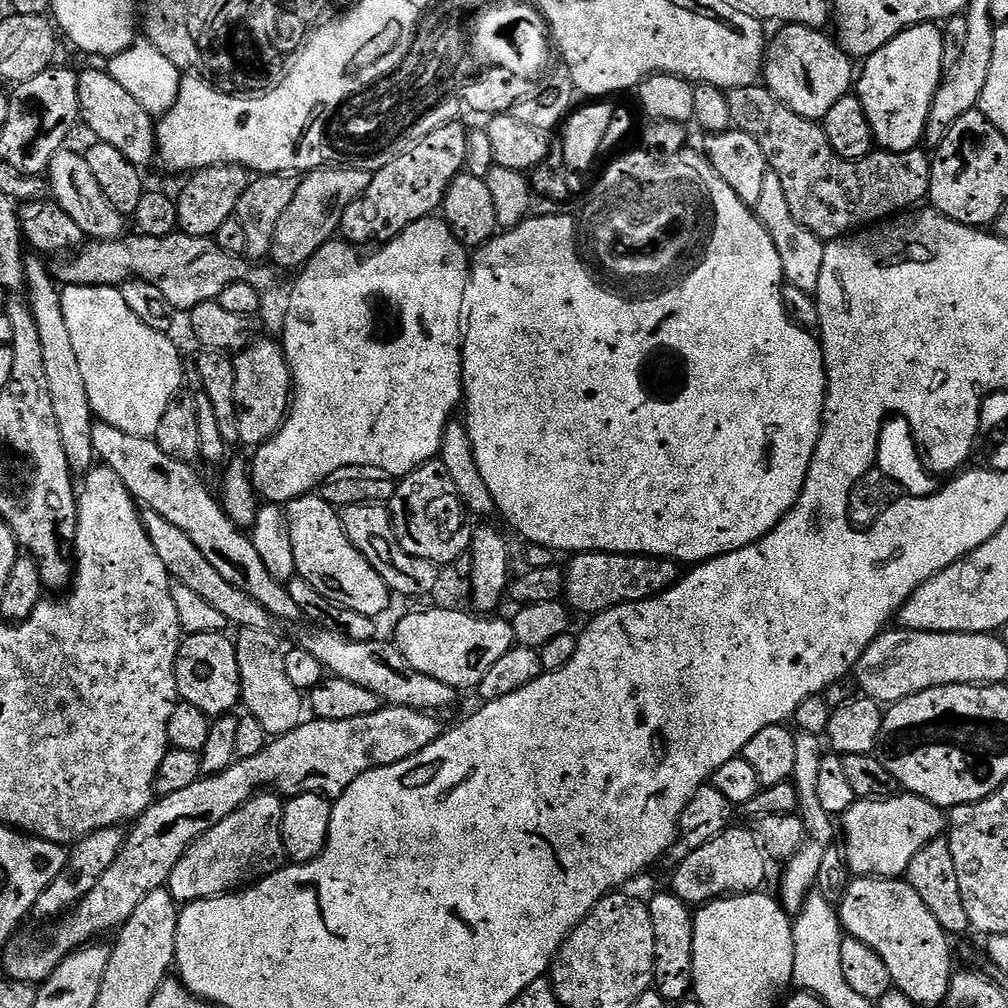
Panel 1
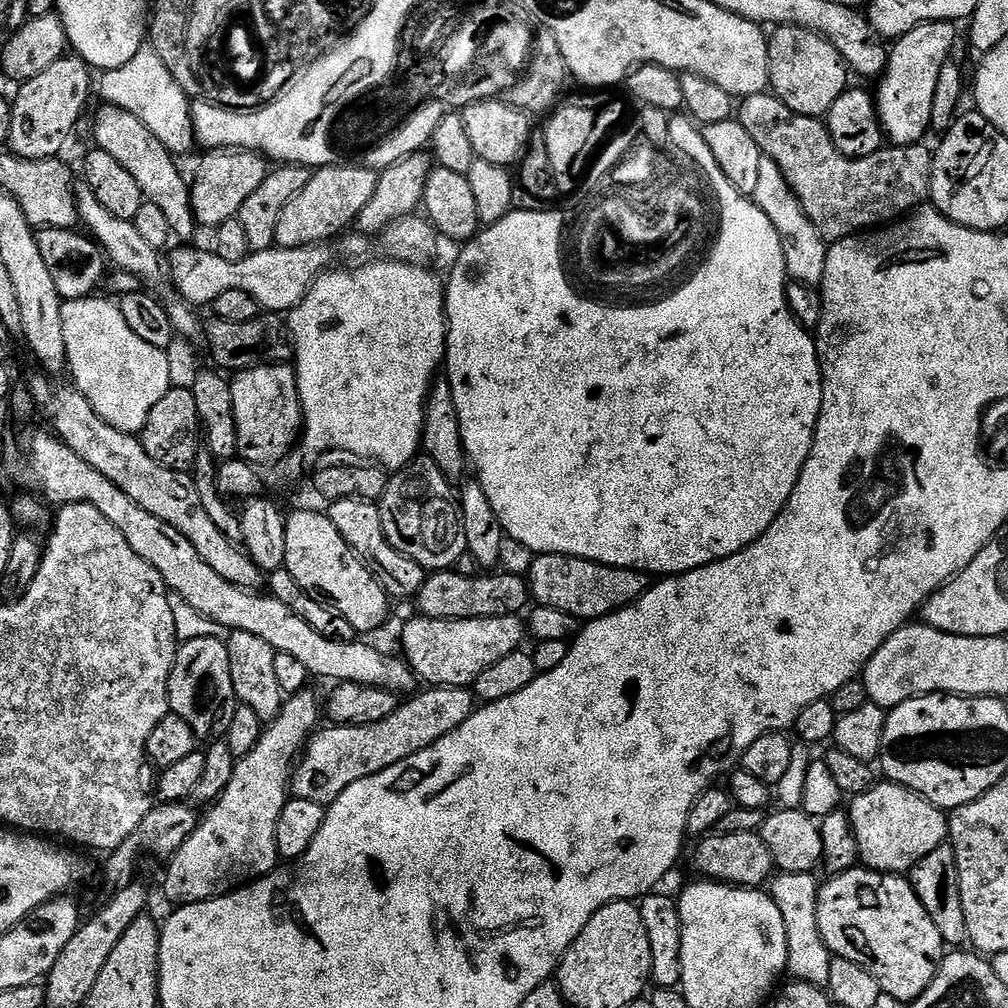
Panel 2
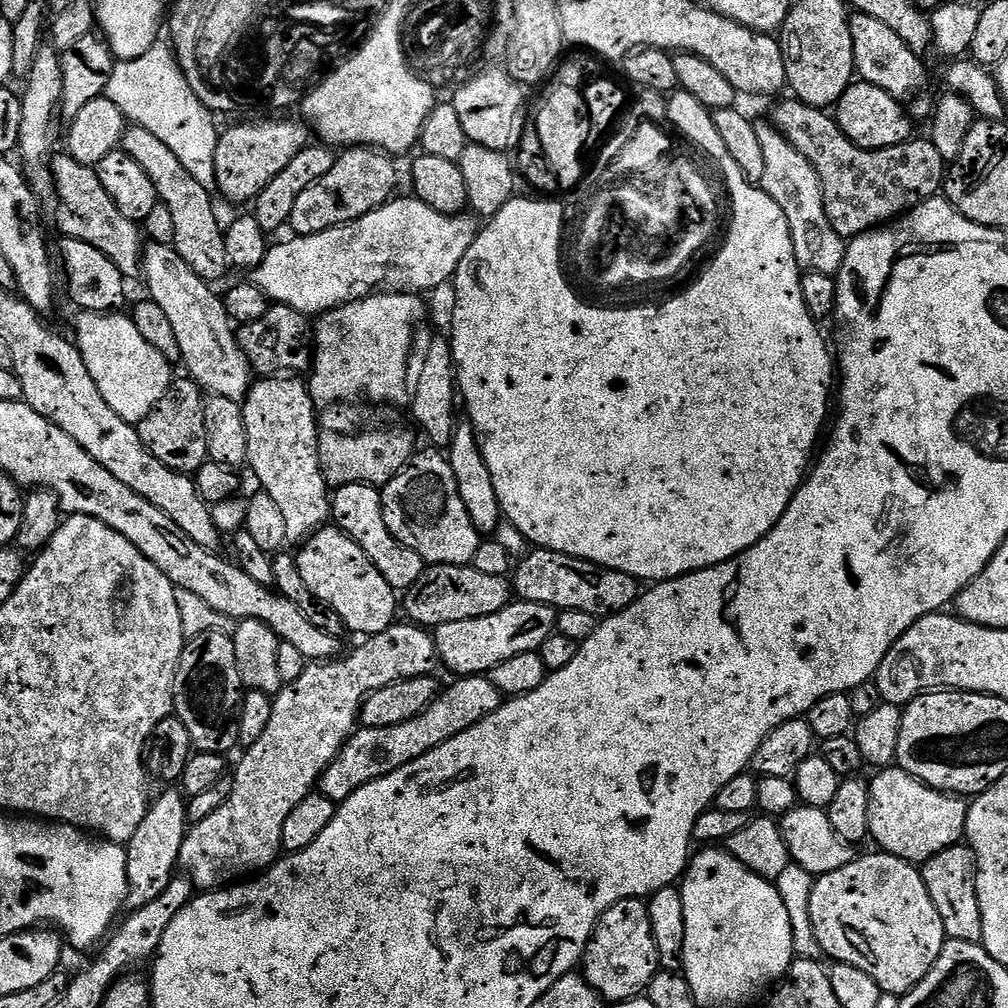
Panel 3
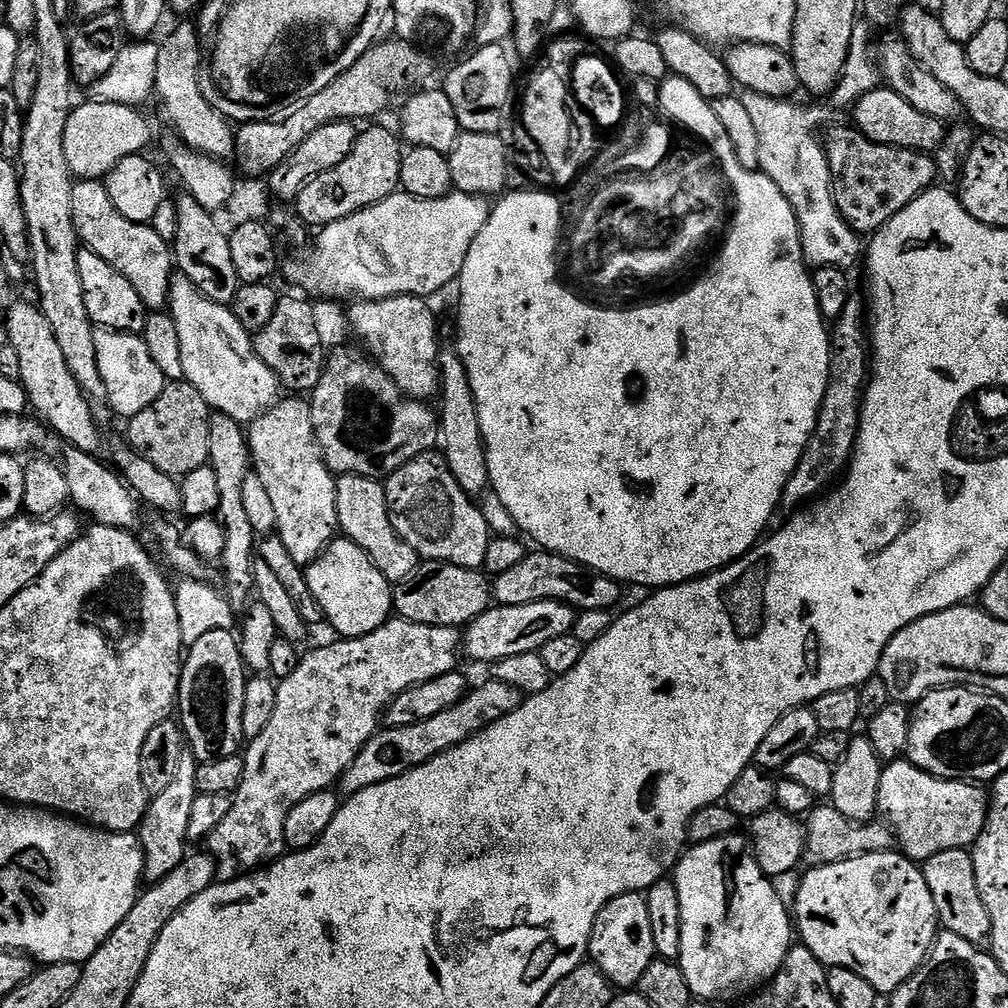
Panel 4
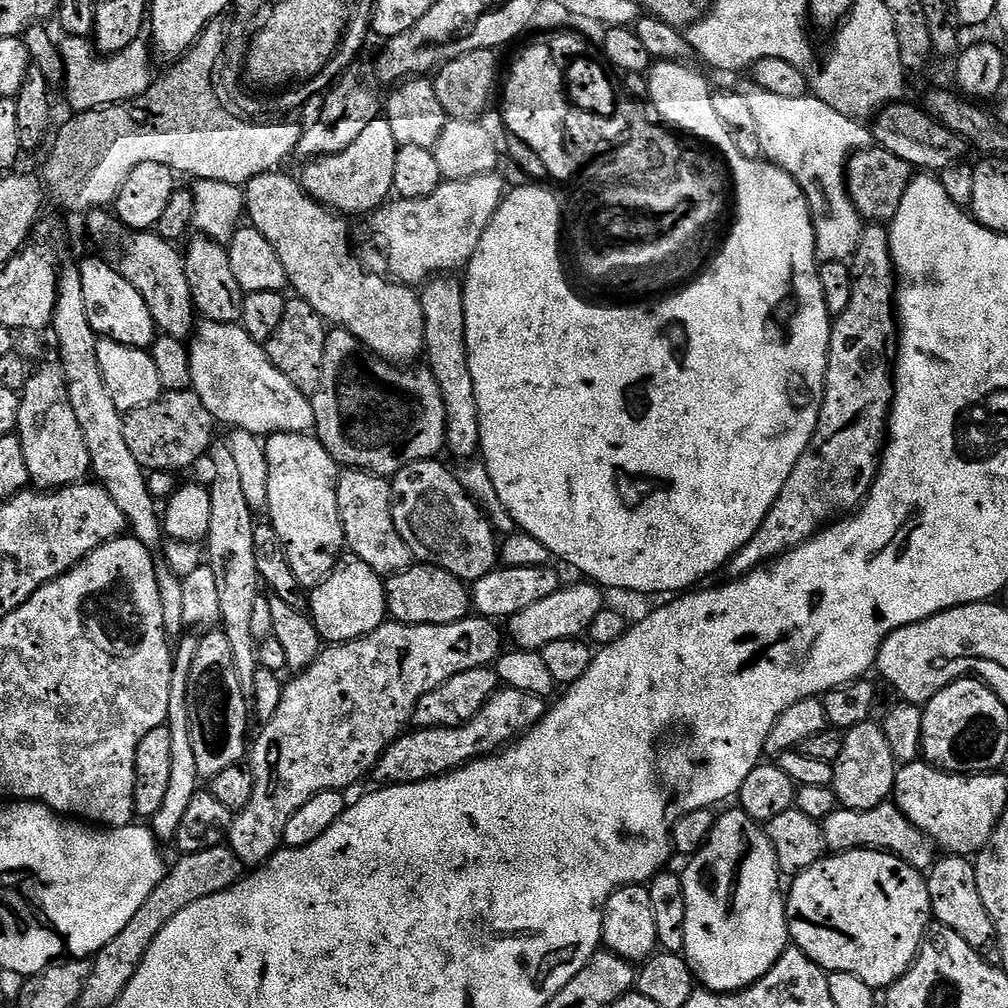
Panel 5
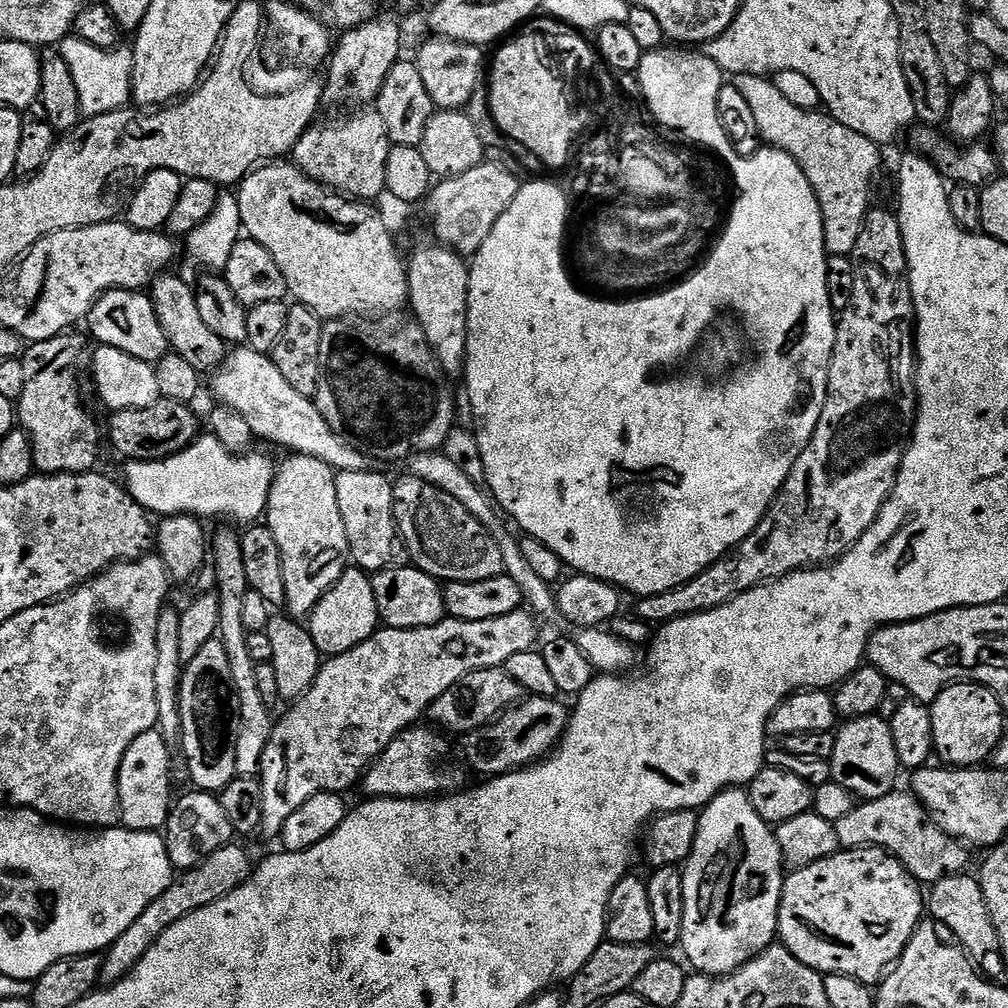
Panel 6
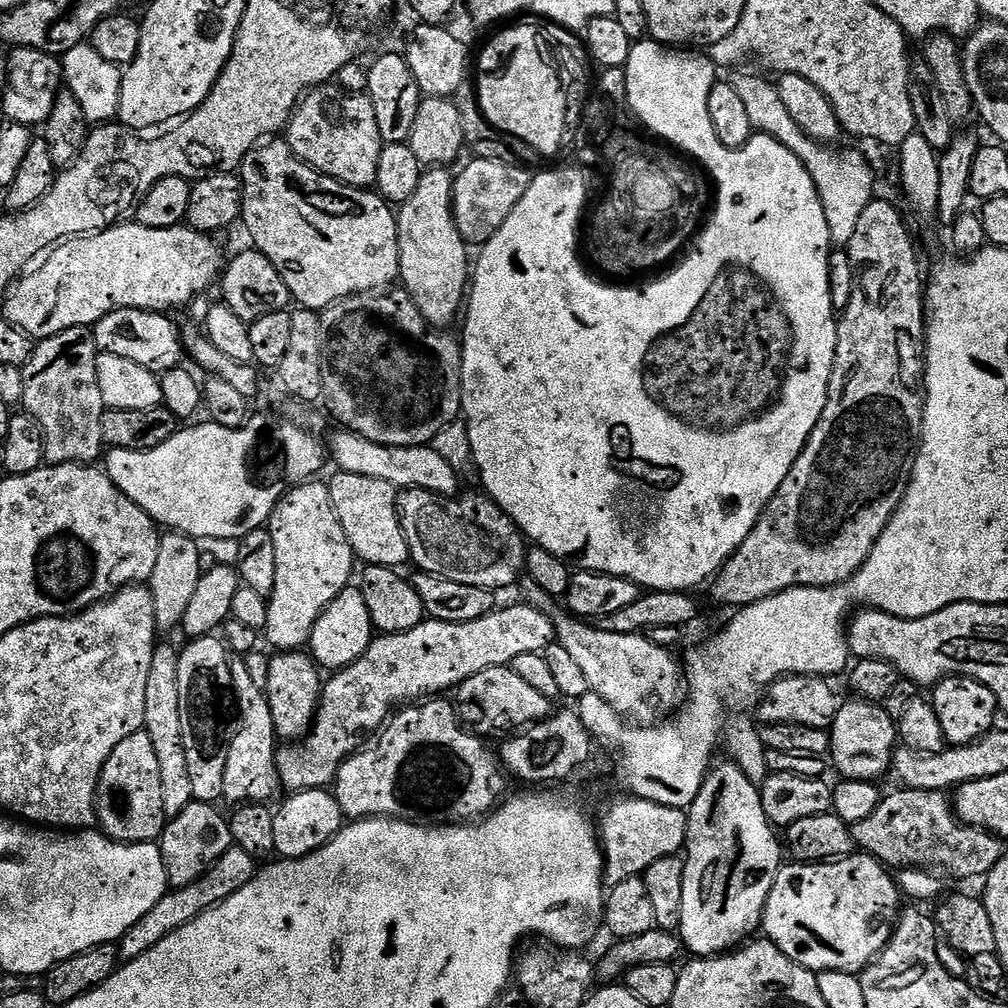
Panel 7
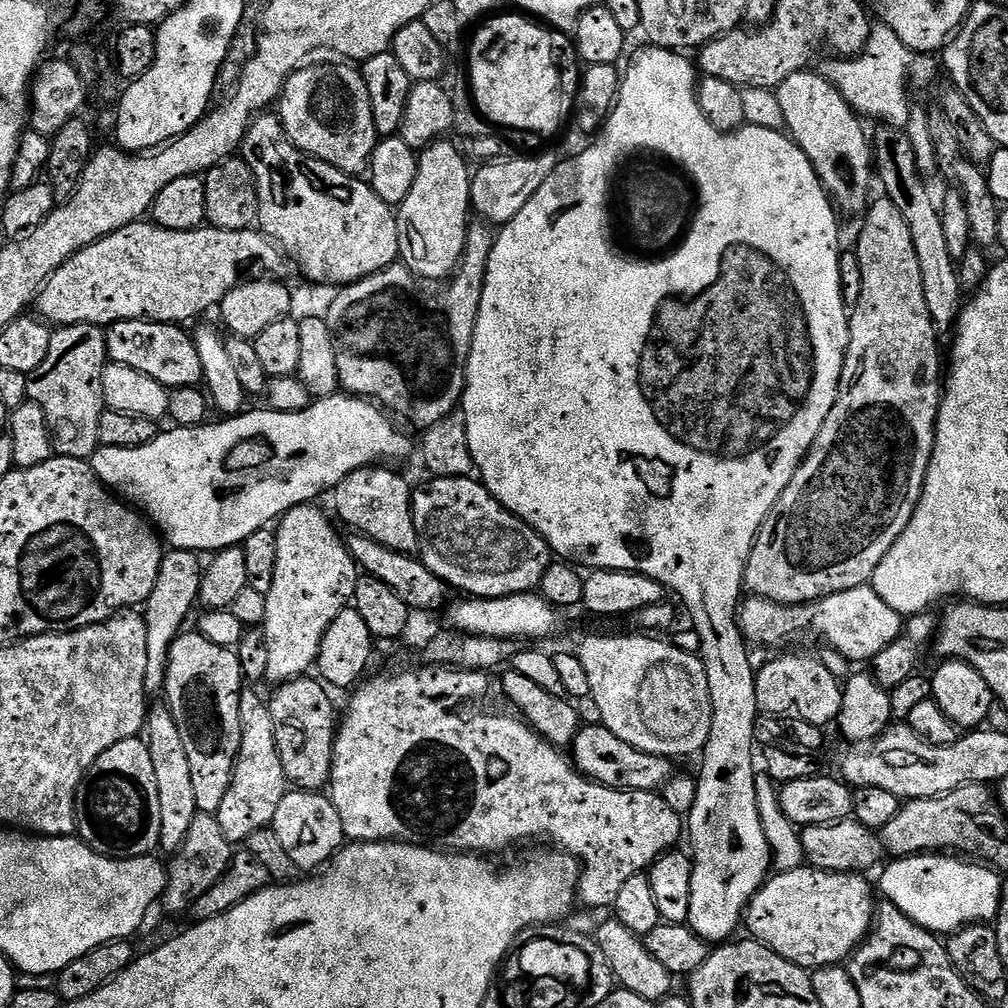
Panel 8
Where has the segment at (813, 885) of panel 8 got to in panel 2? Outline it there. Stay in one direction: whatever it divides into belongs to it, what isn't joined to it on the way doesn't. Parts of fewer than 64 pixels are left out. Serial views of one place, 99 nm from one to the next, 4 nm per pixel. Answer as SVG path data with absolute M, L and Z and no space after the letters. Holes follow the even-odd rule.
M857 866L843 875L833 875L820 890L819 919L833 924L860 952L876 960L874 971L880 979L881 989L896 1000L915 1002L934 982L940 963L946 955L946 941L940 926L932 920L927 906L920 900L914 884L907 875L892 871L877 871L867 866Z

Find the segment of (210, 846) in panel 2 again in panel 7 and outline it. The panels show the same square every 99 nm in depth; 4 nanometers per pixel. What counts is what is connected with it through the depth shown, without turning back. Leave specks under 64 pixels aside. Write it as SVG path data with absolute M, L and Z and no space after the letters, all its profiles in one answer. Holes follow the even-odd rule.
M523 602L508 608L497 607L490 614L474 622L442 622L425 619L423 624L414 626L414 630L380 634L372 645L348 668L341 668L327 677L320 694L320 709L316 711L316 721L312 730L302 742L284 746L276 753L276 765L280 783L289 793L304 792L307 788L323 788L335 785L336 775L350 756L361 751L364 739L373 732L379 733L387 725L390 717L401 706L423 701L425 698L436 698L444 691L455 690L466 678L482 674L482 670L502 668L511 665L519 654L543 653L549 645L555 643L556 629L551 617Z

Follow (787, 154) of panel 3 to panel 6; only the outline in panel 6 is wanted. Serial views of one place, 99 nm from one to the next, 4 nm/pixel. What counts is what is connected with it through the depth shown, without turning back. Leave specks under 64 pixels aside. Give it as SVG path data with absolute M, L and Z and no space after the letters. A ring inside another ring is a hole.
M738 74L731 77L730 82L742 93L742 99L750 105L754 119L758 122L761 141L765 145L777 148L779 152L790 154L790 158L798 162L802 174L806 174L822 210L825 249L833 256L851 257L854 246L858 246L858 234L862 234L864 219L870 207L868 199L872 196L872 179L880 168L881 145L870 142L870 138L862 138L862 134L842 126L842 122L823 111L811 112L793 106L778 90L775 79L758 74Z

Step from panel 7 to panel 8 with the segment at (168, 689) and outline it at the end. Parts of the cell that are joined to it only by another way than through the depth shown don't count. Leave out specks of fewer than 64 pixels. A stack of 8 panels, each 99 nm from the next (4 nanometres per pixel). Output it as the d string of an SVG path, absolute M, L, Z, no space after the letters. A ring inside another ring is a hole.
M160 702L146 714L144 736L151 758L153 759L154 774L157 775L158 800L161 807L161 833L159 849L167 854L174 854L180 848L190 830L190 823L199 812L195 801L194 780L190 771L190 758L187 757L186 746L174 722L172 711L165 703Z

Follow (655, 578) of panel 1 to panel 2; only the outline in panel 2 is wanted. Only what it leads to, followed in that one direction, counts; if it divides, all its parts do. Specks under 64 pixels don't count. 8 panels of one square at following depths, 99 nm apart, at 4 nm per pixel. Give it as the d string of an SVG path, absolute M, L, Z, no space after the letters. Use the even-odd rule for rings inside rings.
M557 552L537 555L532 561L530 587L533 597L540 596L545 605L552 605L560 611L591 622L608 616L618 608L633 604L640 596L648 593L650 587L649 573L639 572L636 568L619 568L609 564L599 564L586 558L567 556Z

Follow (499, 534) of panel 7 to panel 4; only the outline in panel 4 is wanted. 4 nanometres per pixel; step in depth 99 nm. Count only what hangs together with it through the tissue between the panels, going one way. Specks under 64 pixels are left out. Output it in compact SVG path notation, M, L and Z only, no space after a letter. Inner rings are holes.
M443 455L415 456L397 468L384 484L394 530L425 561L437 560L463 568L483 569L490 531L481 505L454 482Z

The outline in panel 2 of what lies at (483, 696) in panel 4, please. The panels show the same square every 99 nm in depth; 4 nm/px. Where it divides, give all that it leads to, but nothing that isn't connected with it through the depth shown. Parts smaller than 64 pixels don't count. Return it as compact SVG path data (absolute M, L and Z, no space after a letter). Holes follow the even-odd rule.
M432 686L429 689L429 692L417 691L410 698L413 700L401 703L400 708L394 710L390 718L382 718L382 722L325 727L315 737L316 745L314 740L299 761L294 776L295 795L302 800L337 800L354 782L378 774L434 746L434 742L446 738L446 734L458 730L458 726L462 726L462 722L466 722L466 718L470 718L478 707L477 697L471 687Z

